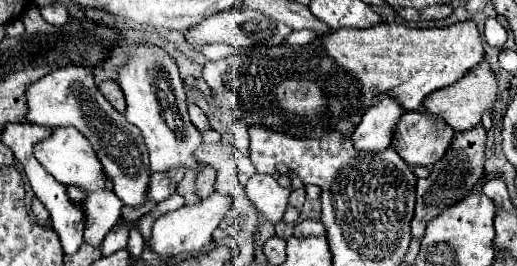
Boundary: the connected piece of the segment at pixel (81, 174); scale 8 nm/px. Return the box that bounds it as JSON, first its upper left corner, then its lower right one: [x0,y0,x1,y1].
[34,128,124,246]

